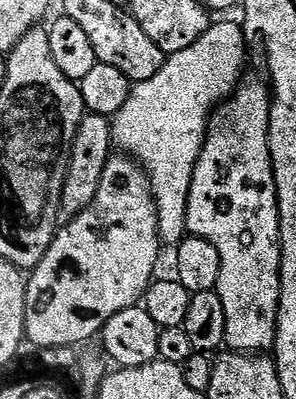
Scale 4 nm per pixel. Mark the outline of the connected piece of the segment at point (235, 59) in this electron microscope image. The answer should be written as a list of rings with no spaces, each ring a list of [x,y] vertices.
[[[217,20],[206,31],[206,35],[198,39],[198,43],[186,47],[186,51],[171,54],[165,60],[162,71],[158,71],[158,75],[145,81],[135,82],[126,103],[122,103],[122,111],[118,111],[116,116],[111,118],[113,146],[121,154],[132,158],[148,175],[148,181],[152,186],[152,197],[159,214],[159,234],[165,242],[179,243],[186,236],[188,228],[186,207],[194,167],[204,146],[204,135],[208,131],[208,123],[214,107],[227,101],[242,80],[242,74],[245,72],[243,71],[244,40],[246,34],[239,20]]]

